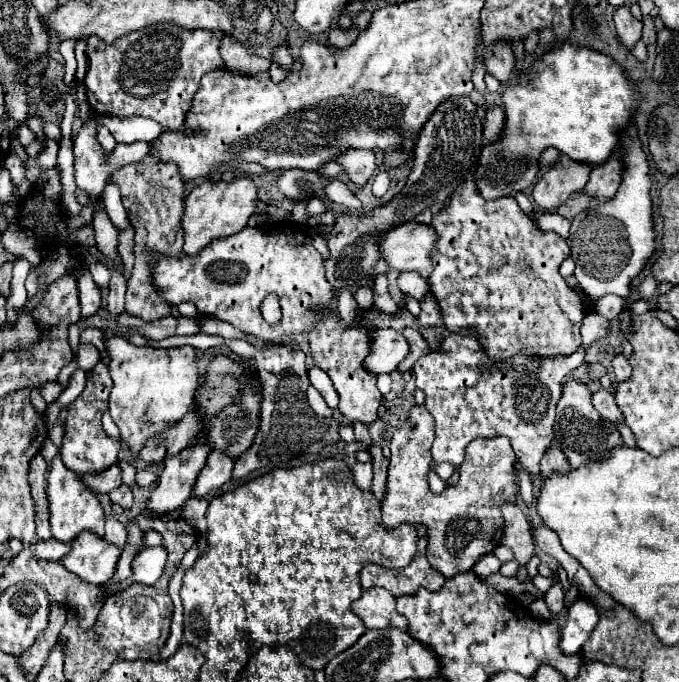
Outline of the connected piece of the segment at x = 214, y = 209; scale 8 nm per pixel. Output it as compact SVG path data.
M234 177L230 183L204 181L202 185L194 187L190 191L190 195L186 197L186 209L184 209L184 217L182 217L184 253L196 255L212 239L230 237L230 235L242 231L246 227L250 215L256 213L256 205L258 205L258 193L256 193L256 185L250 177Z

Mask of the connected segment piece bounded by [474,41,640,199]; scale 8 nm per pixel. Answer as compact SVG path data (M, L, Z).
M564 41L540 57L544 69L532 77L518 77L518 83L502 91L504 103L504 127L498 141L486 145L480 153L476 167L476 189L484 199L514 197L536 183L540 171L542 149L554 147L566 153L574 161L584 161L588 165L598 165L608 159L608 155L618 147L618 131L630 121L632 109L640 103L640 95L634 91L632 81L626 77L624 69L600 51L590 51L584 45Z

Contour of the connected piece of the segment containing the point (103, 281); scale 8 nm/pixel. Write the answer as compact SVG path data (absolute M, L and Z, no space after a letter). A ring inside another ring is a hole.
M90 263L88 267L90 267L90 273L92 273L92 277L94 277L94 281L96 281L98 287L108 287L110 285L110 271L104 269L104 265Z

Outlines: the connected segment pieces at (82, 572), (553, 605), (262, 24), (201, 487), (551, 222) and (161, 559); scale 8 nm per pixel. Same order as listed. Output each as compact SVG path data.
M80 533L70 543L70 553L62 557L62 565L90 585L106 585L116 571L120 549L92 533Z
M560 583L552 585L552 589L548 589L548 593L546 593L544 601L546 601L546 607L548 607L554 615L556 615L556 613L560 613L560 611L564 609L564 591L562 591Z
M262 9L262 13L258 15L256 20L255 33L267 32L272 29L272 21L274 21L274 13L270 9Z
M212 451L206 461L206 467L200 471L200 477L196 479L194 497L204 497L214 489L220 489L226 481L230 481L234 463L236 459L226 455L224 451Z
M538 215L538 225L546 231L554 231L554 233L562 235L562 239L566 239L568 231L570 231L570 221L560 215Z
M146 547L136 553L136 559L132 561L132 577L116 587L110 587L108 593L120 593L126 587L140 583L140 585L152 585L158 581L158 577L164 573L164 563L166 563L166 553L162 547Z

